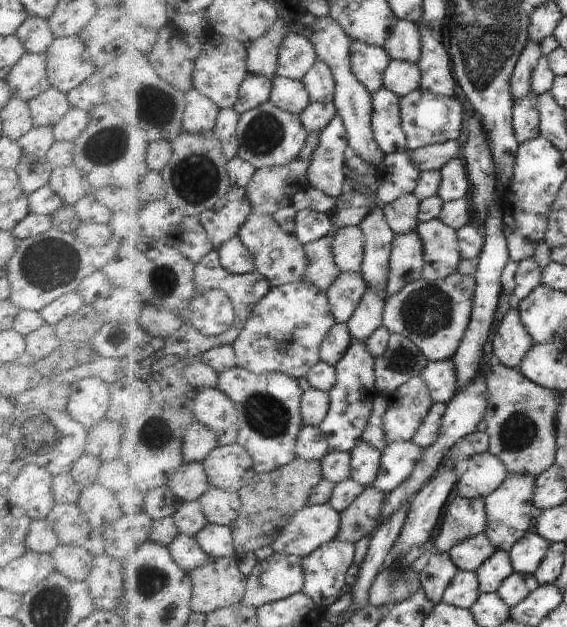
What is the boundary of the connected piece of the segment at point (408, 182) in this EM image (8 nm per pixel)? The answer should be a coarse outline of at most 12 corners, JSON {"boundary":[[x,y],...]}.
{"boundary":[[410,150],[387,154],[377,194],[386,206],[415,194],[422,171]]}

